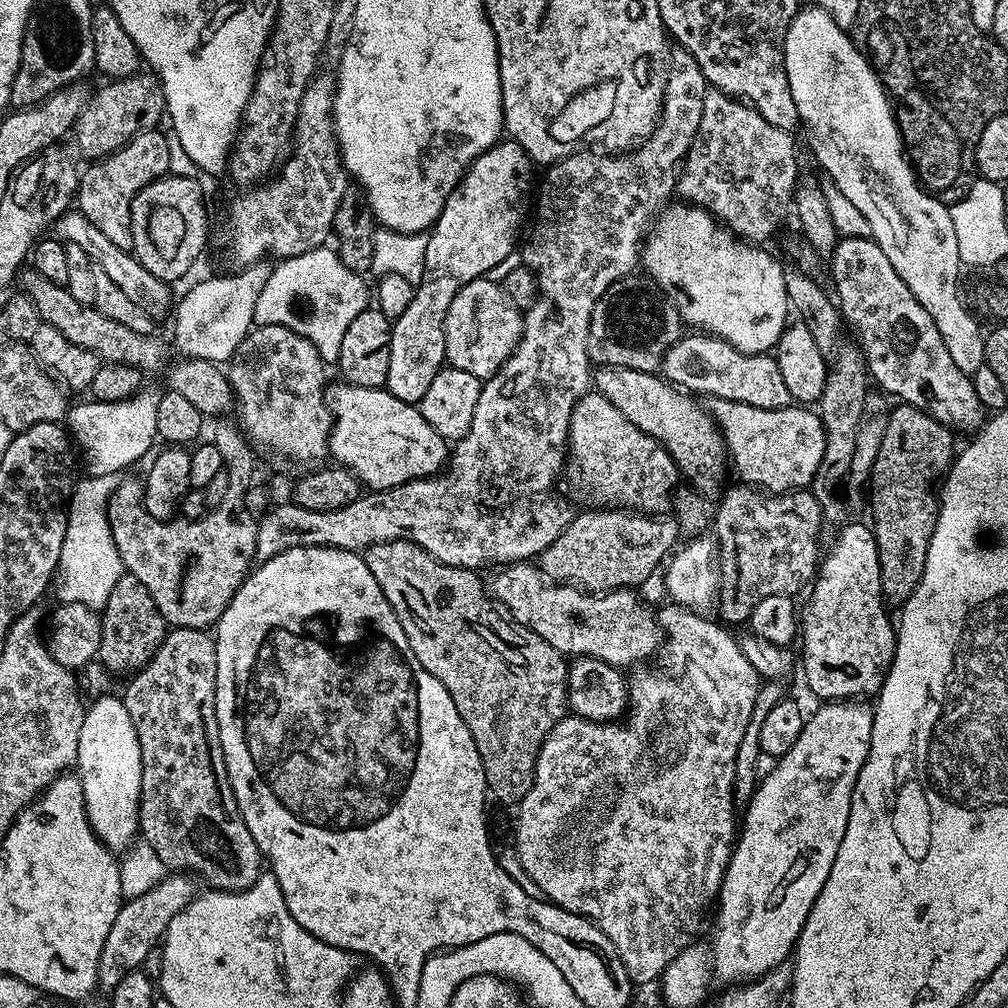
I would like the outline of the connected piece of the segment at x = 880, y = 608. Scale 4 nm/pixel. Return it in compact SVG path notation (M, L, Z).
M819 563L804 608L802 604L799 631L802 640L804 636L804 680L814 695L821 696L821 701L831 702L859 696L872 698L884 684L888 667L896 657L897 629L893 617L892 620L888 617L889 609L882 594L880 574L880 565L876 568L826 568L824 563Z

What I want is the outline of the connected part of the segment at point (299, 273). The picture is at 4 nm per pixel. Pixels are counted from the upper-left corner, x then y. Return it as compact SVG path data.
M328 246L281 259L273 267L266 286L262 286L262 294L258 294L258 302L254 306L255 323L281 324L289 327L312 342L325 362L339 361L340 347L342 340L346 338L350 322L354 322L354 318L358 318L358 314L362 314L362 310L370 304L370 288L364 285L364 280L365 277L361 273L346 270L346 266L340 260L339 251Z

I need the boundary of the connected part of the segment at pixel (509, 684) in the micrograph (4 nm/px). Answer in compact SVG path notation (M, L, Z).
M407 538L385 540L382 544L370 544L363 553L363 557L368 563L370 574L374 574L378 586L384 591L384 597L395 607L397 616L401 618L407 617L407 612L412 615L412 620L410 618L404 620L404 628L408 631L408 641L412 644L412 649L418 658L418 662L422 662L424 669L430 674L434 674L434 678L438 678L438 682L442 682L442 686L446 686L446 690L450 694L450 698L454 702L462 722L470 730L470 734L474 738L474 746L482 758L484 777L488 783L488 792L491 795L496 795L504 804L515 805L528 793L530 786L534 782L536 777L536 759L540 753L540 748L544 744L544 740L548 737L548 732L556 723L564 719L566 709L569 707L568 666L566 665L565 657L558 650L554 650L554 646L547 644L538 634L534 634L534 630L530 630L525 624L515 620L512 616L512 611L505 604L501 604L499 600L489 595L486 591L485 581L483 584L480 581L479 574L476 573L478 571L473 570L471 567L444 565L442 561L435 560L427 550L413 544Z

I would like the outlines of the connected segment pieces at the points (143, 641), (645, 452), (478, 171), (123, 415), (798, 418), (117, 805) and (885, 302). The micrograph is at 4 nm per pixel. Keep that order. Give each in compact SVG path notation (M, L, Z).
M129 574L122 575L102 609L99 663L109 674L135 674L148 665L169 631L168 621L164 619L162 610L158 608L154 598L150 596L150 590L142 584L141 579Z
M589 390L574 406L570 414L566 452L572 455L576 480L588 491L593 505L608 510L631 510L645 514L664 514L673 507L673 493L678 485L678 471L671 454L648 433L630 422L614 402L606 402L601 392Z
M511 138L501 139L490 150L482 153L475 162L468 167L468 171L464 173L464 177L460 179L460 185L455 188L450 194L450 198L446 202L446 206L442 210L442 214L436 219L436 223L432 225L430 231L427 233L428 241L426 242L425 254L425 268L422 270L422 276L419 283L415 285L412 301L410 306L406 306L406 310L402 310L402 314L392 325L392 342L391 342L391 356L390 356L390 374L388 375L388 383L386 389L392 395L398 398L411 402L419 402L426 394L426 390L430 390L430 382L434 382L434 378L439 374L440 369L445 367L446 361L444 359L444 319L450 310L450 302L454 302L454 294L462 286L466 286L466 282L471 280L478 280L487 277L488 271L494 266L498 266L500 262L510 255L517 247L516 235L520 232L520 223L524 220L524 207L529 207L530 196L528 200L528 191L533 191L534 180L532 184L532 168L534 169L534 161L530 159L522 150L522 146L517 144Z
M148 384L126 399L88 400L69 409L66 426L79 451L80 448L82 450L87 475L118 474L130 464L149 455L148 450L158 438L158 403L161 402L161 389Z
M717 399L711 404L711 413L724 436L734 472L745 480L741 480L745 485L779 494L807 489L815 481L824 456L825 434L820 416L811 407L759 408Z
M102 694L85 709L78 738L76 774L83 788L84 808L92 832L113 852L129 849L139 833L141 746L133 719L121 697Z
M845 236L834 250L830 261L832 280L836 283L835 299L843 319L852 323L856 336L860 339L859 347L867 361L867 372L873 381L880 383L884 392L897 396L897 401L912 404L929 412L938 422L948 425L961 433L972 434L984 427L986 409L975 393L973 377L967 372L958 370L946 342L942 342L942 334L938 334L938 326L934 326L934 318L926 314L926 310L910 294L910 286L898 278L894 266L890 266L890 258L867 236Z

